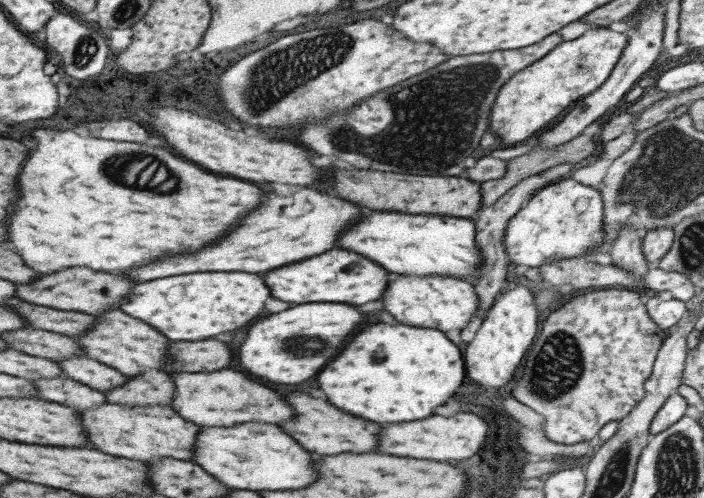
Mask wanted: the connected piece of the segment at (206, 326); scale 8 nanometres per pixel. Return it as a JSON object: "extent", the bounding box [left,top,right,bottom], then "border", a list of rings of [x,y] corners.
{"extent":[118,272,269,340],"border":[[[193,272],[185,276],[137,282],[118,304],[121,312],[157,328],[169,340],[203,340],[247,326],[261,314],[269,296],[261,276],[247,272]]]}

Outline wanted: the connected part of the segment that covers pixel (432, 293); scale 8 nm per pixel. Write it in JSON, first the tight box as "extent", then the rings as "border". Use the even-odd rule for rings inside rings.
{"extent":[383,276,478,333],"border":[[[397,276],[391,280],[383,294],[385,310],[401,324],[435,328],[441,333],[447,330],[463,330],[476,314],[478,298],[473,285],[452,276]]]}

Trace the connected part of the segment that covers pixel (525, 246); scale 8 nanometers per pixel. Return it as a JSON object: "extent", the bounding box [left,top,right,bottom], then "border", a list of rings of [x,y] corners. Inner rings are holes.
{"extent":[504,178,602,268],"border":[[[561,178],[533,194],[507,223],[504,247],[510,268],[517,264],[541,266],[562,258],[579,258],[590,248],[602,244],[602,198],[599,190]]]}

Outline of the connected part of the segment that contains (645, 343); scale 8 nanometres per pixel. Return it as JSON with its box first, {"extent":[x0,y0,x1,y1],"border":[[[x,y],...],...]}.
{"extent":[511,288,663,444],"border":[[[605,288],[598,291],[589,291],[588,293],[580,294],[579,296],[571,297],[571,302],[564,302],[560,308],[553,310],[549,314],[541,326],[541,332],[537,336],[537,340],[531,344],[527,350],[525,358],[525,364],[523,364],[523,371],[521,379],[515,383],[515,387],[511,391],[511,396],[517,402],[521,402],[523,406],[531,408],[537,414],[540,414],[544,418],[544,423],[541,430],[544,435],[553,442],[559,444],[575,444],[575,443],[587,443],[597,431],[607,422],[611,420],[621,420],[643,399],[643,384],[651,377],[651,370],[657,355],[657,351],[662,344],[663,331],[657,327],[657,325],[651,320],[651,317],[646,311],[645,303],[641,300],[639,295],[628,289],[611,289]]]}

